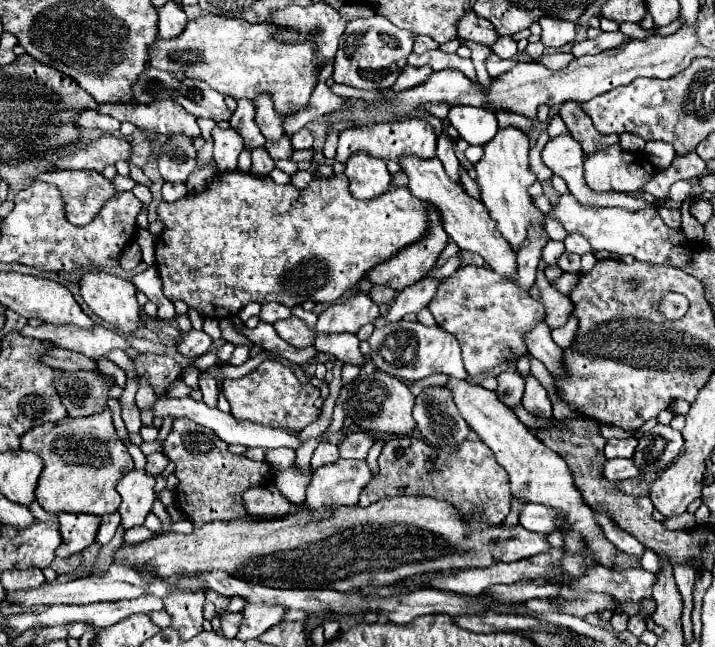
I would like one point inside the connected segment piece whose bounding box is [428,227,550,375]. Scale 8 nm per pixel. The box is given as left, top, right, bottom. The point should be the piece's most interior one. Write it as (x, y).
(489, 316)

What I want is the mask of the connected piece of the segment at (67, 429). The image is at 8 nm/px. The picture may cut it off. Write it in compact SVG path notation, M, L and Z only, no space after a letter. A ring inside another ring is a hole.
M106 409L100 415L92 415L86 419L62 419L60 423L44 423L34 427L32 431L26 431L20 439L22 449L32 451L44 459L44 471L40 475L38 487L36 487L36 501L42 505L44 511L50 513L92 513L92 515L106 515L114 513L120 507L120 495L116 491L116 483L120 477L124 477L128 471L134 469L132 457L128 455L128 449L122 445L122 441L116 435L116 429L112 425L110 409Z

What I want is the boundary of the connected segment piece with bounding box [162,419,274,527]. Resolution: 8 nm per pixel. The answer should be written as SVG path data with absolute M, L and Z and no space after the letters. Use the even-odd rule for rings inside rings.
M174 419L172 431L164 441L164 455L176 463L174 475L178 477L176 505L194 527L202 527L210 521L232 521L244 517L242 493L250 487L262 487L274 481L274 469L266 461L252 461L244 455L232 455L228 445L206 427L192 423L190 419Z

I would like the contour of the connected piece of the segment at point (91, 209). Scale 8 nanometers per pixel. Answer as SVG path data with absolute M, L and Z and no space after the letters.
M52 171L36 177L56 185L66 203L66 217L72 225L86 225L96 217L96 211L116 195L114 185L98 171Z

